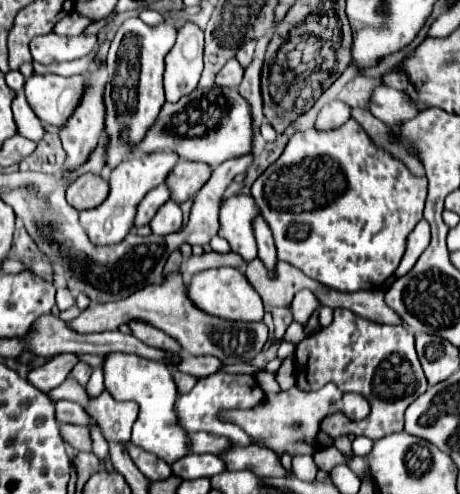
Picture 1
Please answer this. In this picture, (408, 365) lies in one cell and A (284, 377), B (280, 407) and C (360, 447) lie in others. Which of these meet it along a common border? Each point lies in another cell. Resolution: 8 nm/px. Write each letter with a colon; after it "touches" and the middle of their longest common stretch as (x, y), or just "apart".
A: touches (295, 369)
B: touches (341, 392)
C: touches (366, 437)

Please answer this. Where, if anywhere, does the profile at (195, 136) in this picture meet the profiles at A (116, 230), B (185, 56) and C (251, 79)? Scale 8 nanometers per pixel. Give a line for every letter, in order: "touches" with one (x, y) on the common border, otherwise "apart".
A: touches (160, 149)
B: touches (182, 96)
C: touches (250, 109)

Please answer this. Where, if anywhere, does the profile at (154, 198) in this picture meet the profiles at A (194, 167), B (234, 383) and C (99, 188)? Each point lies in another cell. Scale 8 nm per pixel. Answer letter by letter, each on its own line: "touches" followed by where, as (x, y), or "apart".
A: touches (170, 190)
B: apart
C: apart

